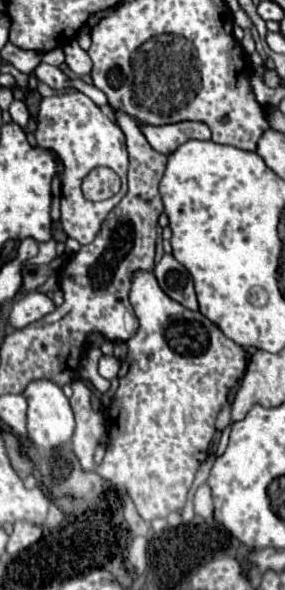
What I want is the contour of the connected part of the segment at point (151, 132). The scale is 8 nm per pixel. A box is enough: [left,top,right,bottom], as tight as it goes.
[141,122,211,154]

